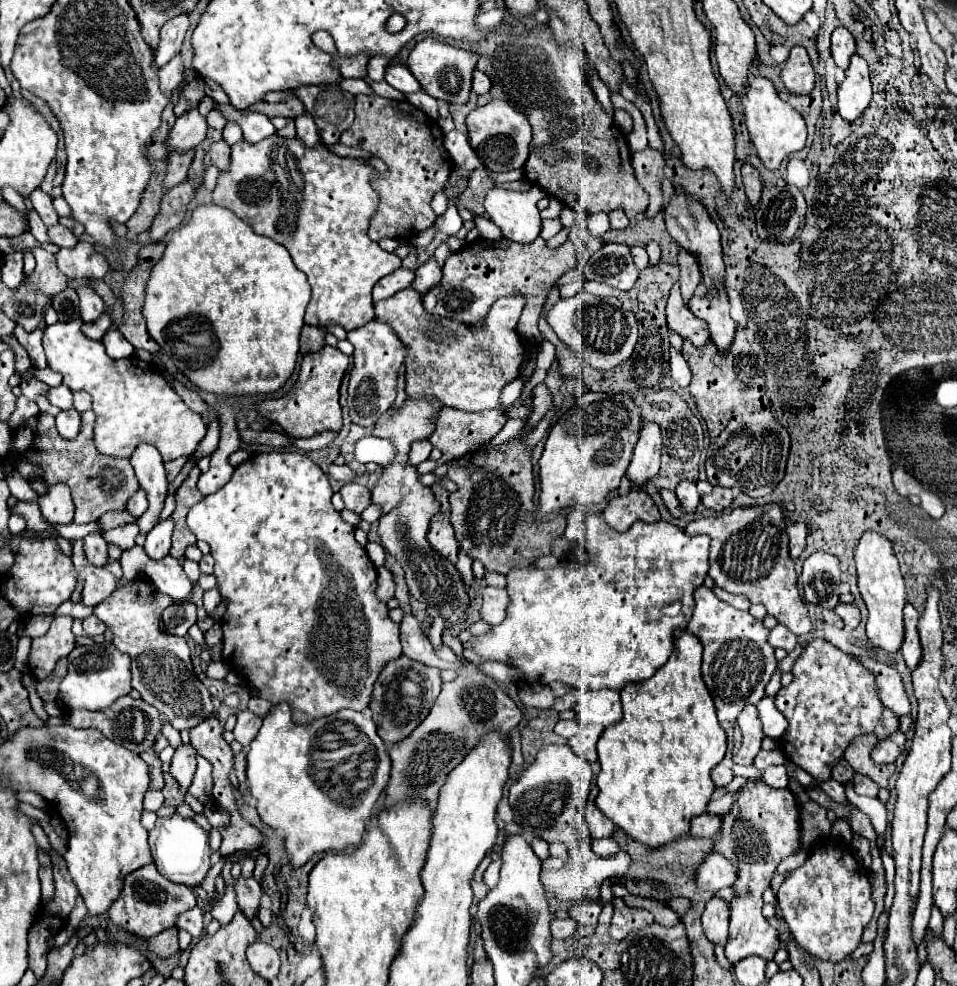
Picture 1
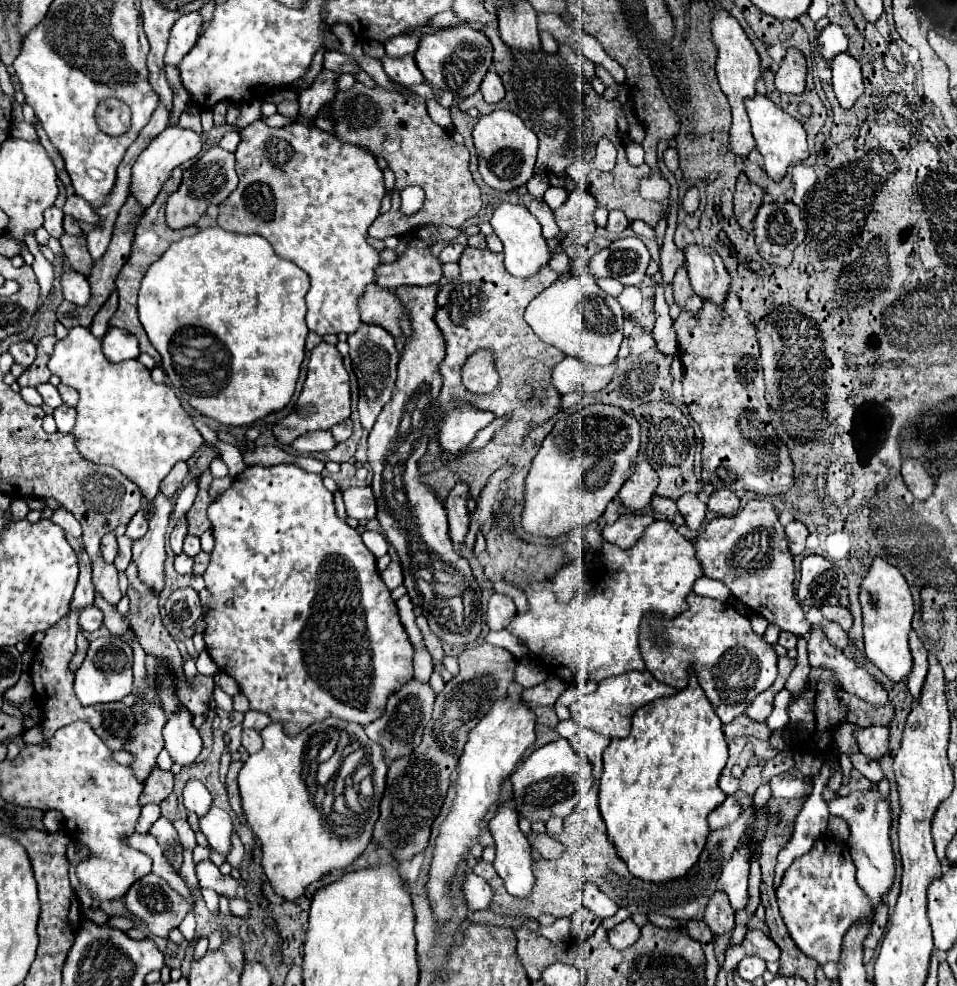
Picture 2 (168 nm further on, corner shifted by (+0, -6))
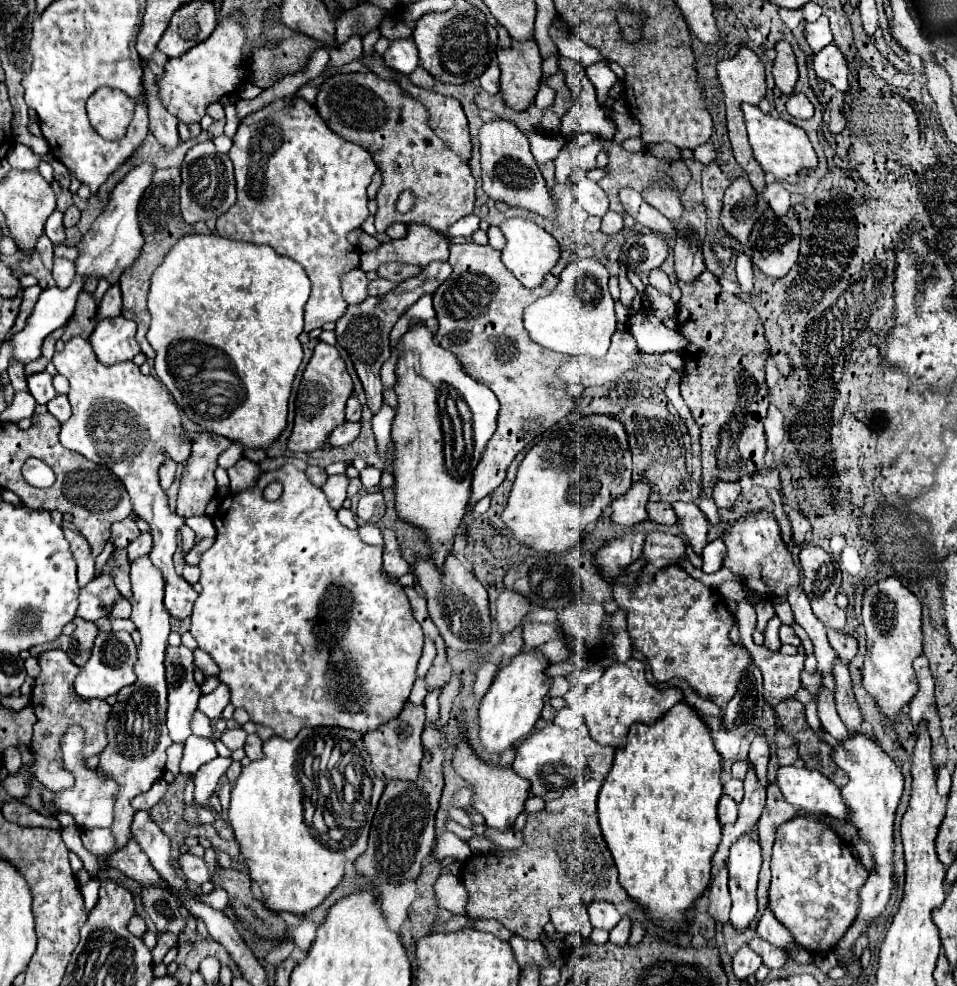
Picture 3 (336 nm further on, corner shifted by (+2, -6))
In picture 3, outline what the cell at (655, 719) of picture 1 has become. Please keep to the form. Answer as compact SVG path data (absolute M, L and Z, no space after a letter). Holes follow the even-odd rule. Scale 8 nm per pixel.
M678 702L656 724L634 724L624 750L616 750L614 766L598 796L598 816L604 840L618 868L618 882L626 894L648 910L654 926L664 932L686 932L688 910L710 886L710 864L720 844L720 822L716 814L722 796L720 754L714 748L704 720L686 704Z

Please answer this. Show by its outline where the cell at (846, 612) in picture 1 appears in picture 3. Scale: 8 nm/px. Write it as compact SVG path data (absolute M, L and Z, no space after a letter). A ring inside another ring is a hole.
M812 600L812 612L824 622L826 628L842 630L846 626L846 612L838 608L836 604L830 604L826 600Z

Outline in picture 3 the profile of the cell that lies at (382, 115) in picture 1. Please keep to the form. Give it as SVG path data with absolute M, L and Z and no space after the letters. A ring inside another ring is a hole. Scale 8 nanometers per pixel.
M352 72L352 74L334 74L324 80L324 84L318 90L316 96L316 108L328 128L332 128L338 136L344 140L350 140L354 144L360 144L372 154L374 164L382 172L382 186L378 188L376 202L378 212L374 226L378 232L384 232L392 222L422 222L436 230L448 230L454 222L458 222L462 216L472 214L474 208L474 176L470 174L468 164L464 164L456 154L452 154L450 148L444 148L444 142L432 134L428 128L428 114L424 114L424 108L420 102L414 102L410 96L404 96L404 92L396 90L392 82L380 80L372 72ZM410 190L416 198L416 204L410 212L400 214L396 210L398 196Z

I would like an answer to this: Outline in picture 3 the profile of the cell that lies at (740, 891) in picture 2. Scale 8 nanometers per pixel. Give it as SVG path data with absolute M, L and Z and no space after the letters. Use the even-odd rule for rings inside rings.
M748 832L732 844L728 856L728 870L730 870L728 886L732 896L730 924L736 930L746 930L750 922L756 918L756 886L760 866L762 866L762 850L758 836Z

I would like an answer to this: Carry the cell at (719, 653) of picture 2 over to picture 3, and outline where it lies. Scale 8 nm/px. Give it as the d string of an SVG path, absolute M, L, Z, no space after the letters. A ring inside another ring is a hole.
M668 566L656 572L654 580L648 584L642 582L630 588L630 584L618 582L612 586L612 590L614 590L616 604L626 610L626 622L628 622L626 630L630 634L632 646L648 658L652 674L658 682L664 682L670 678L684 678L702 698L712 700L720 708L724 708L724 704L732 700L740 682L740 674L746 672L746 666L752 662L752 658L748 650L734 646L730 642L728 632L732 628L732 614L724 608L722 596L716 594L714 588L704 586L700 580L692 578L680 566Z

